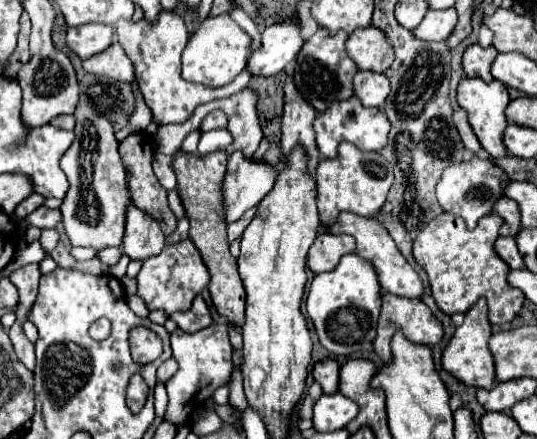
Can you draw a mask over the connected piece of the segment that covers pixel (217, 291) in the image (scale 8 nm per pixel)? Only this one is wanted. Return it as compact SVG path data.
M182 151L174 153L174 173L178 177L178 191L186 209L186 215L190 219L190 239L198 247L208 271L210 271L210 297L216 307L216 311L226 317L228 325L242 327L244 325L244 287L238 277L238 269L234 263L234 257L228 249L228 235L226 235L226 223L224 223L224 199L222 199L222 183L224 183L224 171L226 171L226 159L228 155L224 151L216 151L208 157L196 157L186 155Z

